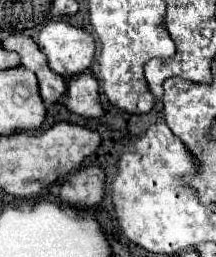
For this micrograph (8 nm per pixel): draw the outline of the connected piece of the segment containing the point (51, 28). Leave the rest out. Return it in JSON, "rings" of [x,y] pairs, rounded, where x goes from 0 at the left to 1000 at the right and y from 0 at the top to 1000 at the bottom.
{"rings":[[[231,82],[185,121],[176,175],[222,222],[231,268],[306,307],[398,276],[444,214],[435,144],[296,82]]]}

